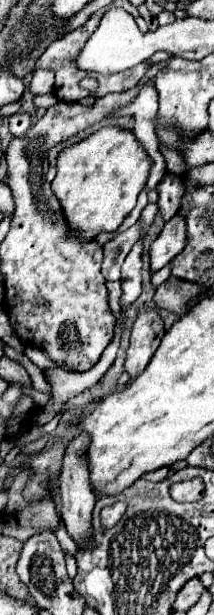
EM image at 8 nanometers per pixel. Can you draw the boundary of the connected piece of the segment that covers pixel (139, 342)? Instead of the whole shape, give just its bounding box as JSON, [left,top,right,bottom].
[125,312,163,382]

